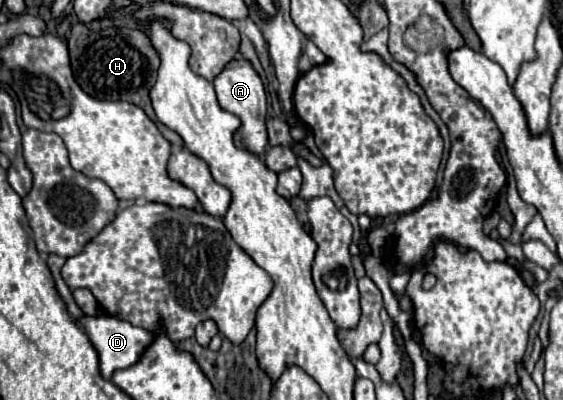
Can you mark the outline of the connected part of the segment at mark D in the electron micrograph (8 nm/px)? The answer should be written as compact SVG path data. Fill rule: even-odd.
M83 316L81 320L77 320L77 324L87 332L89 340L93 342L97 354L99 354L99 368L101 368L101 376L105 380L111 380L111 374L119 368L129 368L131 364L135 364L139 360L139 356L143 354L143 350L151 344L153 340L153 334L139 328L139 326L133 326L125 320L119 320L119 318L113 318L113 316Z

